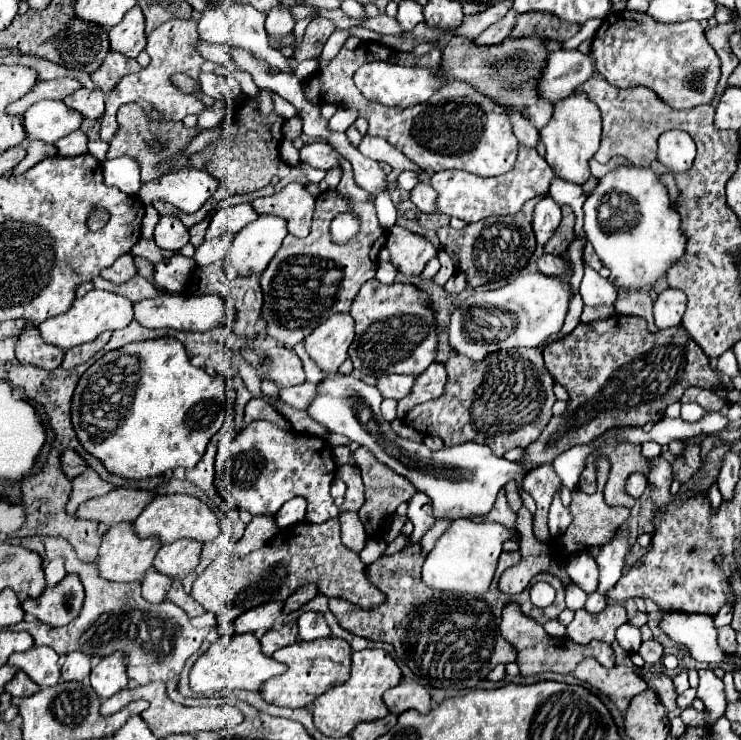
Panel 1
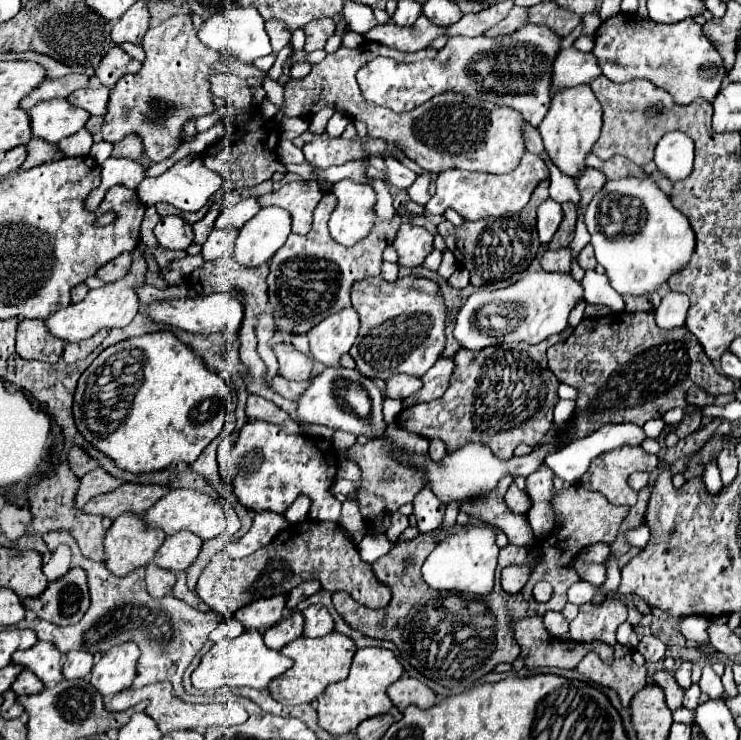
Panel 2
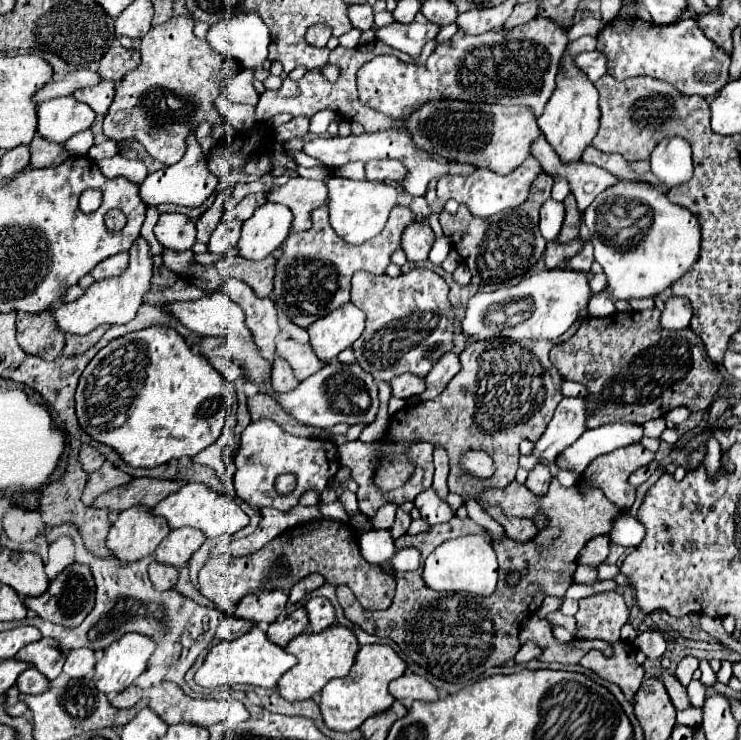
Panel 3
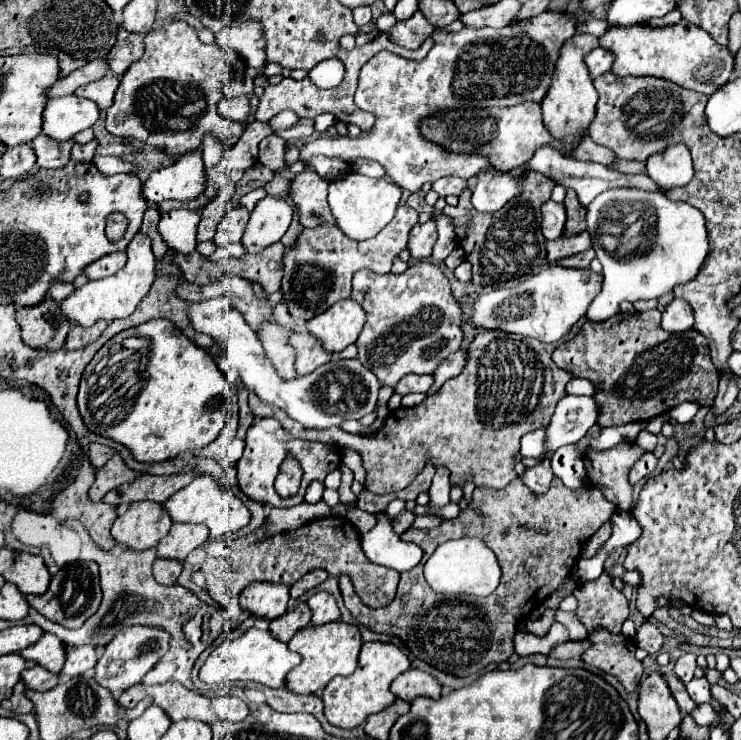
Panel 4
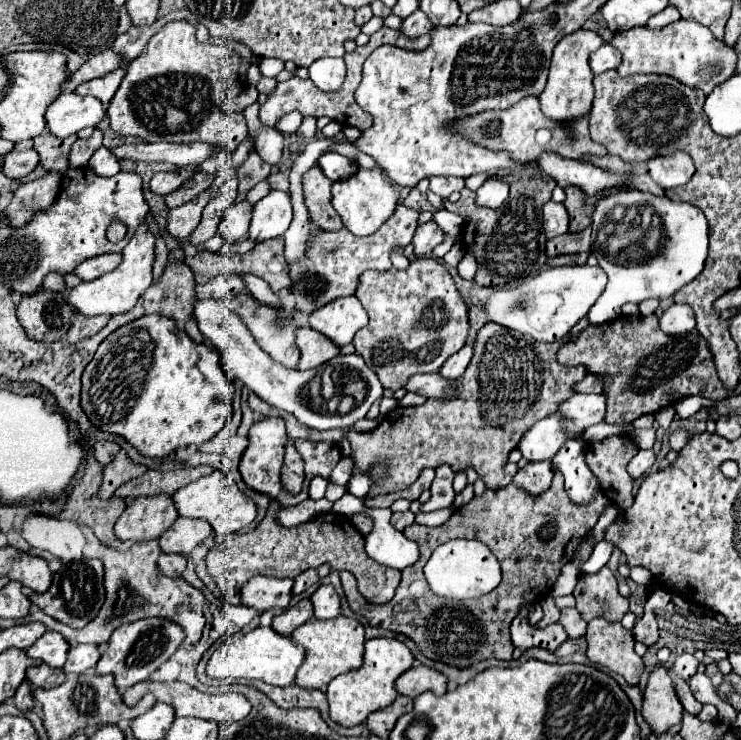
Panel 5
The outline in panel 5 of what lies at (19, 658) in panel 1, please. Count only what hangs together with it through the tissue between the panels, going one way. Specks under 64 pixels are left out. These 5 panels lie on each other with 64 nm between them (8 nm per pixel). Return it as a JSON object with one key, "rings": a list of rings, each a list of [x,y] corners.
{"rings":[[[44,632],[42,638],[38,638],[28,650],[26,654],[30,658],[38,658],[54,668],[62,668],[66,658],[68,658],[68,650],[70,650],[70,644],[66,642],[66,638],[60,634],[60,632]]]}

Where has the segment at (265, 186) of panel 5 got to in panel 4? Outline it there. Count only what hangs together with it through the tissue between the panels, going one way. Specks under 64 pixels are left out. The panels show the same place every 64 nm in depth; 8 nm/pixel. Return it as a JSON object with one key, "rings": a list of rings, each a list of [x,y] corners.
{"rings":[[[256,188],[256,190],[248,192],[244,198],[240,198],[240,206],[252,210],[252,208],[256,206],[256,202],[258,202],[260,198],[264,198],[264,196],[266,196],[266,190],[264,190],[264,188]]]}

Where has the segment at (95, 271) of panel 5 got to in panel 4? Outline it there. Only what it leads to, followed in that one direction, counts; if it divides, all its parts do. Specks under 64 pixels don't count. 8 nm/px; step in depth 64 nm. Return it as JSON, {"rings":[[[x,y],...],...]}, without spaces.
{"rings":[[[124,252],[108,254],[108,256],[102,256],[102,258],[98,258],[96,262],[88,264],[88,266],[84,268],[84,274],[86,274],[90,280],[98,280],[98,278],[104,278],[104,276],[110,276],[110,274],[118,272],[124,264],[126,264],[126,254],[124,254]]]}

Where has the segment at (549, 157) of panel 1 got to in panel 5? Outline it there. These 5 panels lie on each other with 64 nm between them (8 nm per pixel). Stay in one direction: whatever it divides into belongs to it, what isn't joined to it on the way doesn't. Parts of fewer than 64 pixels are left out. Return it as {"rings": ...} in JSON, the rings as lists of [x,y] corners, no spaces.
{"rings":[[[580,28],[570,36],[564,36],[552,54],[552,62],[550,62],[550,74],[548,74],[548,84],[544,88],[544,92],[540,94],[540,106],[542,112],[556,120],[556,122],[564,122],[582,114],[590,112],[592,106],[592,98],[594,98],[594,86],[592,86],[592,70],[588,64],[588,58],[594,50],[598,50],[602,46],[602,36],[594,30],[586,30]]]}

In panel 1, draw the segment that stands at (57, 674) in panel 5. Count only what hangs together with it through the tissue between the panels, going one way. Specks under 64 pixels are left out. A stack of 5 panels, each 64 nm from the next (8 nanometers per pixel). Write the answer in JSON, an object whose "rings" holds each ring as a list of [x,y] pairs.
{"rings":[[[18,672],[10,684],[6,684],[6,692],[10,692],[12,696],[32,696],[40,690],[38,684],[34,684],[24,672]]]}

